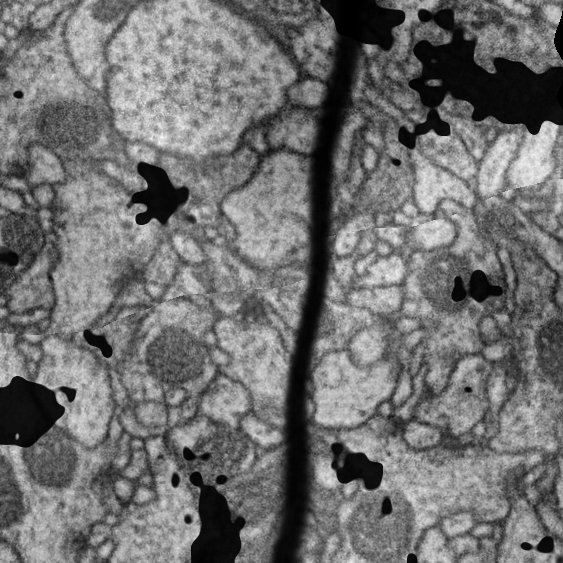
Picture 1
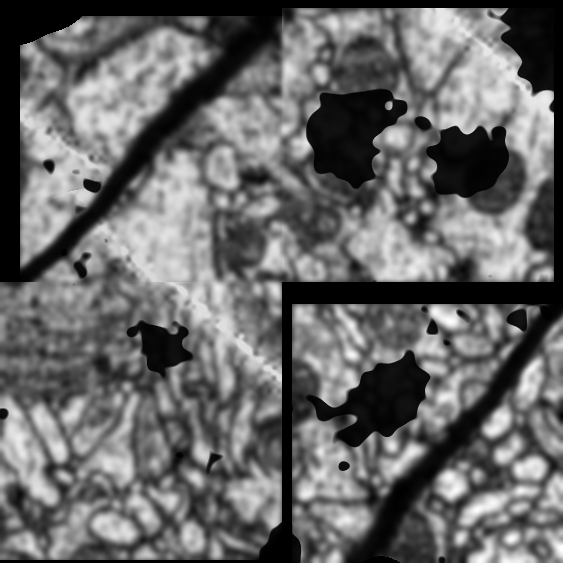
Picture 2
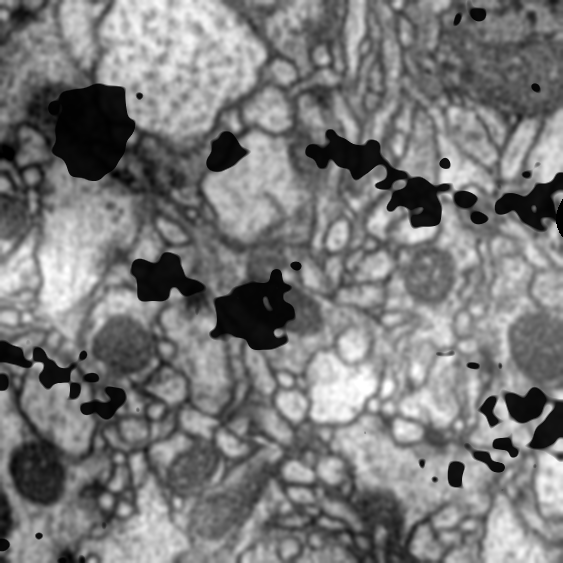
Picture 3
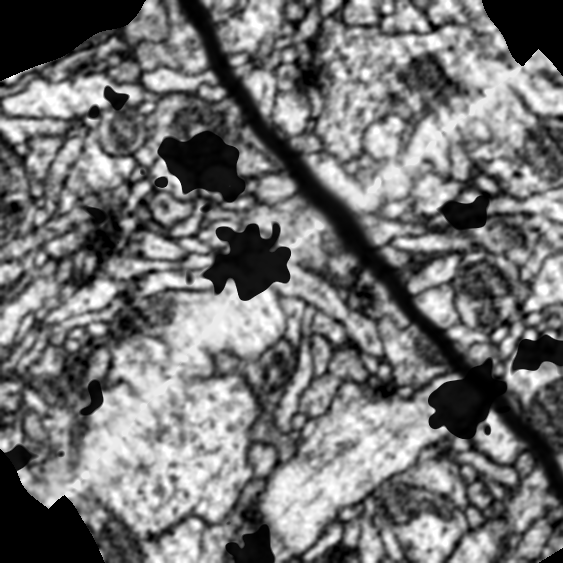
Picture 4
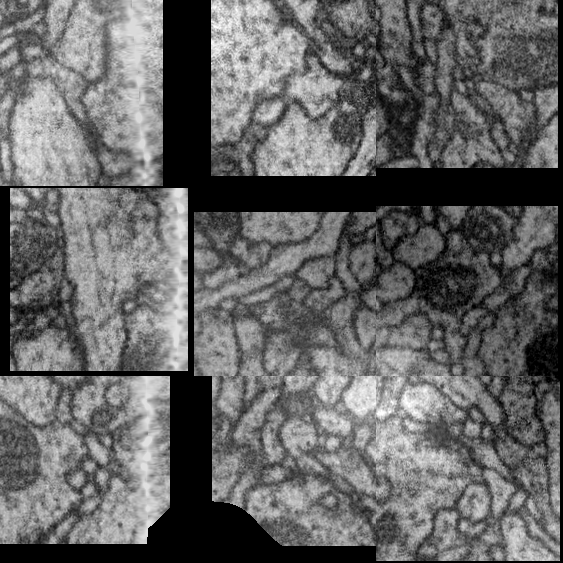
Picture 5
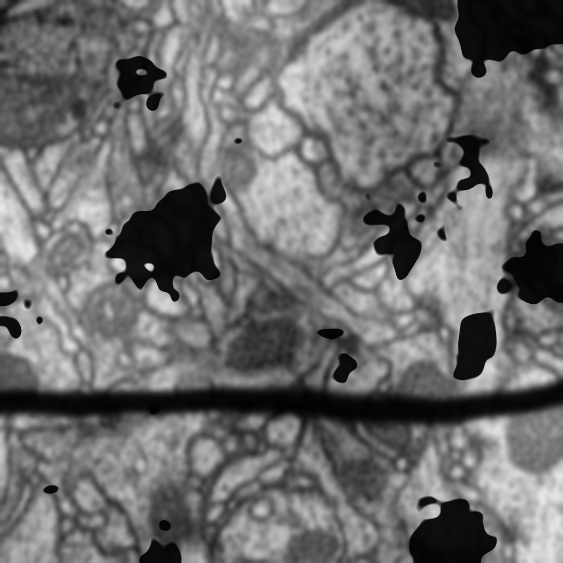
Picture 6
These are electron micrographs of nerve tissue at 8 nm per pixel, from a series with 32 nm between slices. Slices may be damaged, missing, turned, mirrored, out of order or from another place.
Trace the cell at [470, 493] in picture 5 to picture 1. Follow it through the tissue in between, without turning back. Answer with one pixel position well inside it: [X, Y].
[458, 525]

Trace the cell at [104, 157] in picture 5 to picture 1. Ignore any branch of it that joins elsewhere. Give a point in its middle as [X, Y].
[145, 157]

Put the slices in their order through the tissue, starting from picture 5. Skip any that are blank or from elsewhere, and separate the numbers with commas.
5, 4, 6, 2, 3, 1

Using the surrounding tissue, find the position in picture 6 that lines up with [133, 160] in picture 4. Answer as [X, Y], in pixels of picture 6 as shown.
[99, 239]

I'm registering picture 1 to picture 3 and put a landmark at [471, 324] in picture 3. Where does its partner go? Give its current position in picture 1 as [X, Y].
[496, 330]

